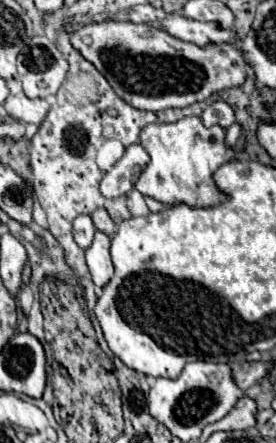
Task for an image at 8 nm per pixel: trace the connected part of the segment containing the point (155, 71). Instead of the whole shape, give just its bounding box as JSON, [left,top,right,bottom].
[72,22,246,110]

